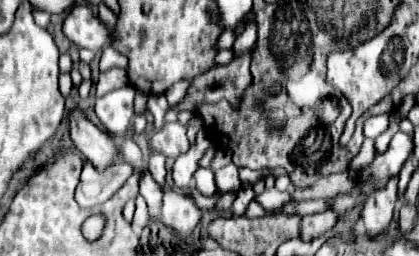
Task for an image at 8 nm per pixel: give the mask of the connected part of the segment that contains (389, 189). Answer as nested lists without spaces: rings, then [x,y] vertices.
[[[392,178],[386,184],[386,188],[376,190],[368,196],[362,210],[362,222],[366,226],[366,234],[370,240],[380,236],[390,226],[396,198],[398,198],[398,178]]]

